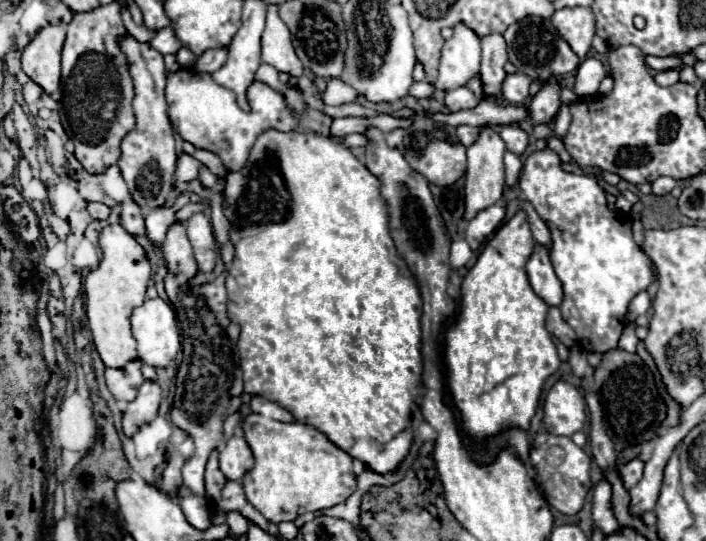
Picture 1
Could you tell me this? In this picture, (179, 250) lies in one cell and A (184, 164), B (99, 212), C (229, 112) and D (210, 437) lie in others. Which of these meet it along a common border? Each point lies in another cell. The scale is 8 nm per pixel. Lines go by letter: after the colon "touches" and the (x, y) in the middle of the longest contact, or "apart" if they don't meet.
A: apart
B: apart
C: apart
D: touches (176, 273)

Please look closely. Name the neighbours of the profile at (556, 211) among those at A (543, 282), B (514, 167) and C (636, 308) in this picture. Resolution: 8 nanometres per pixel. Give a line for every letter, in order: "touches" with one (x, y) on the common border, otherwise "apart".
A: touches (556, 277)
B: touches (520, 172)
C: touches (630, 301)

